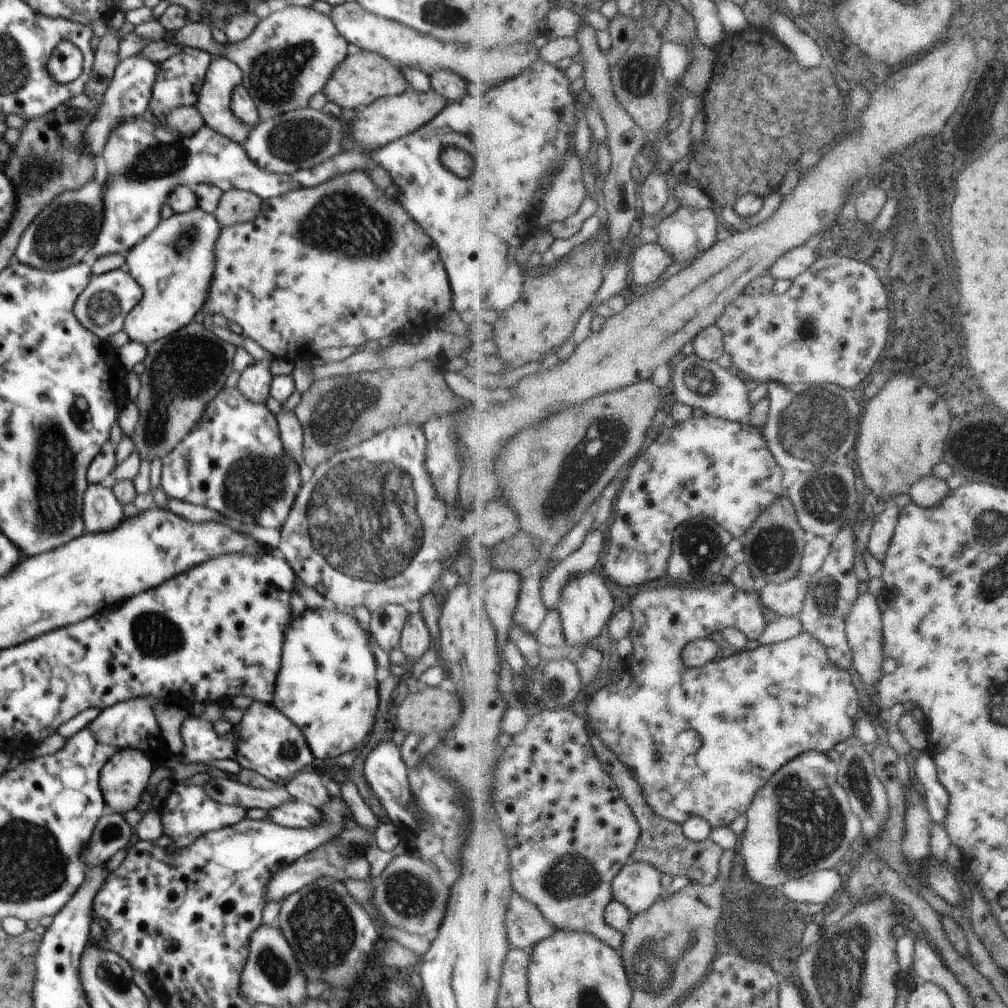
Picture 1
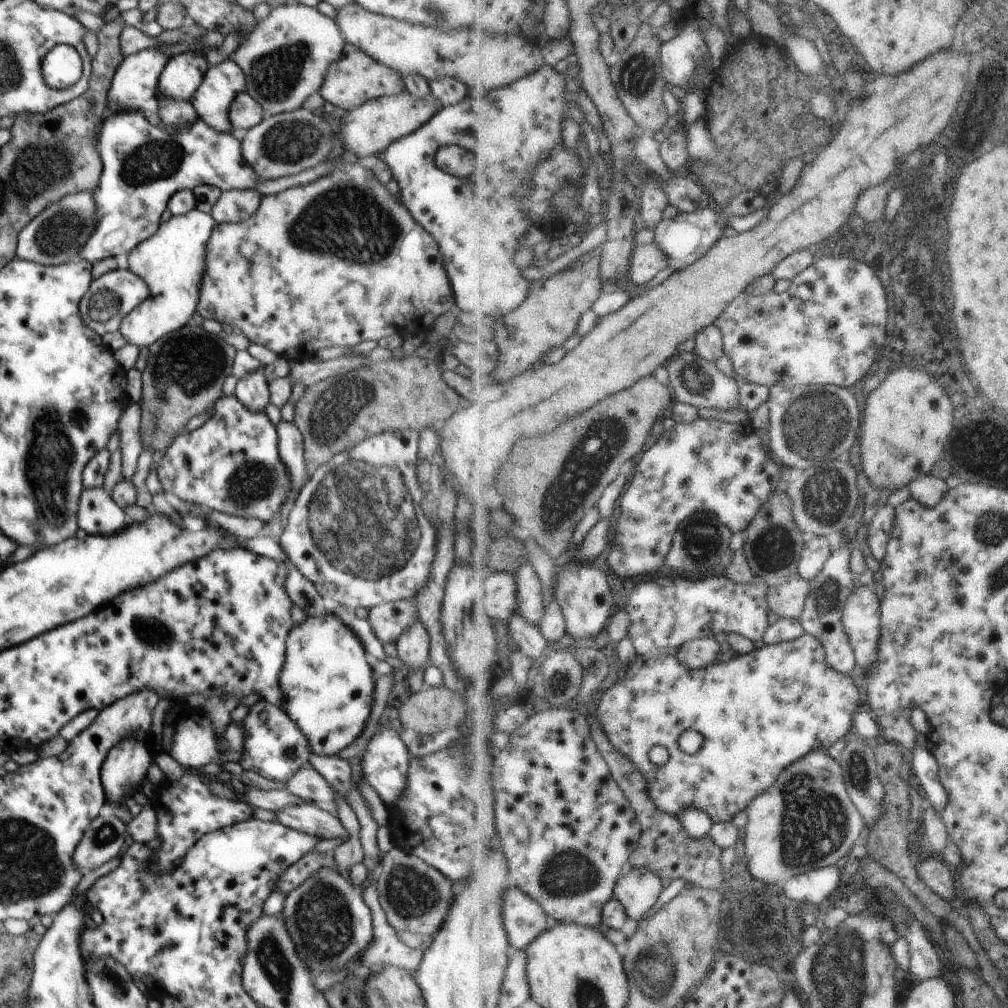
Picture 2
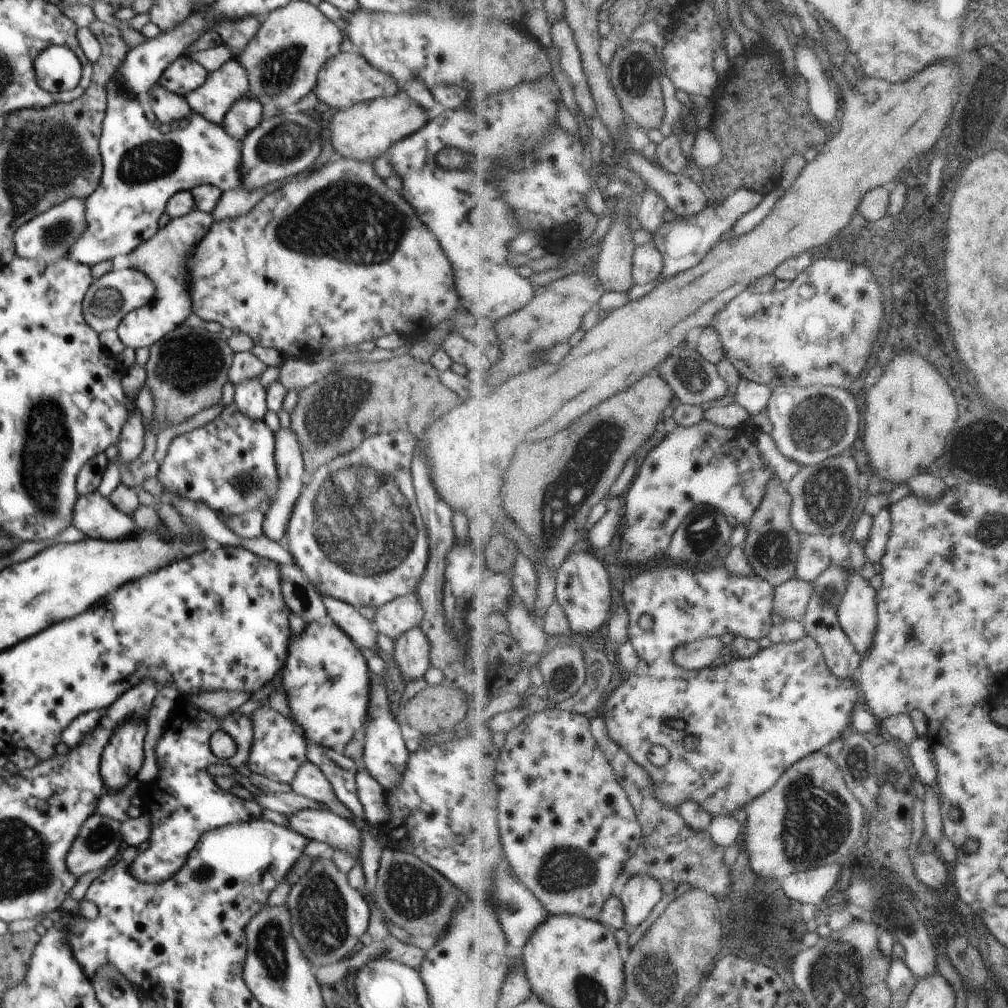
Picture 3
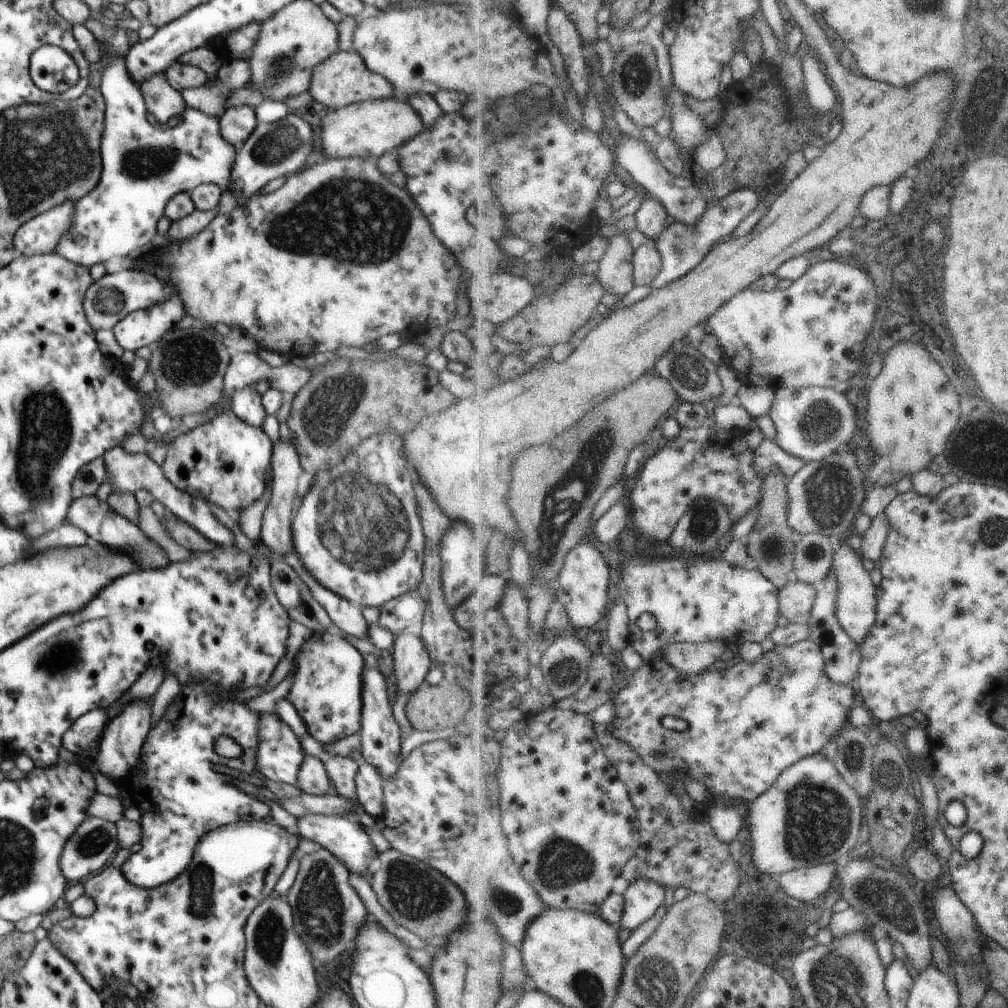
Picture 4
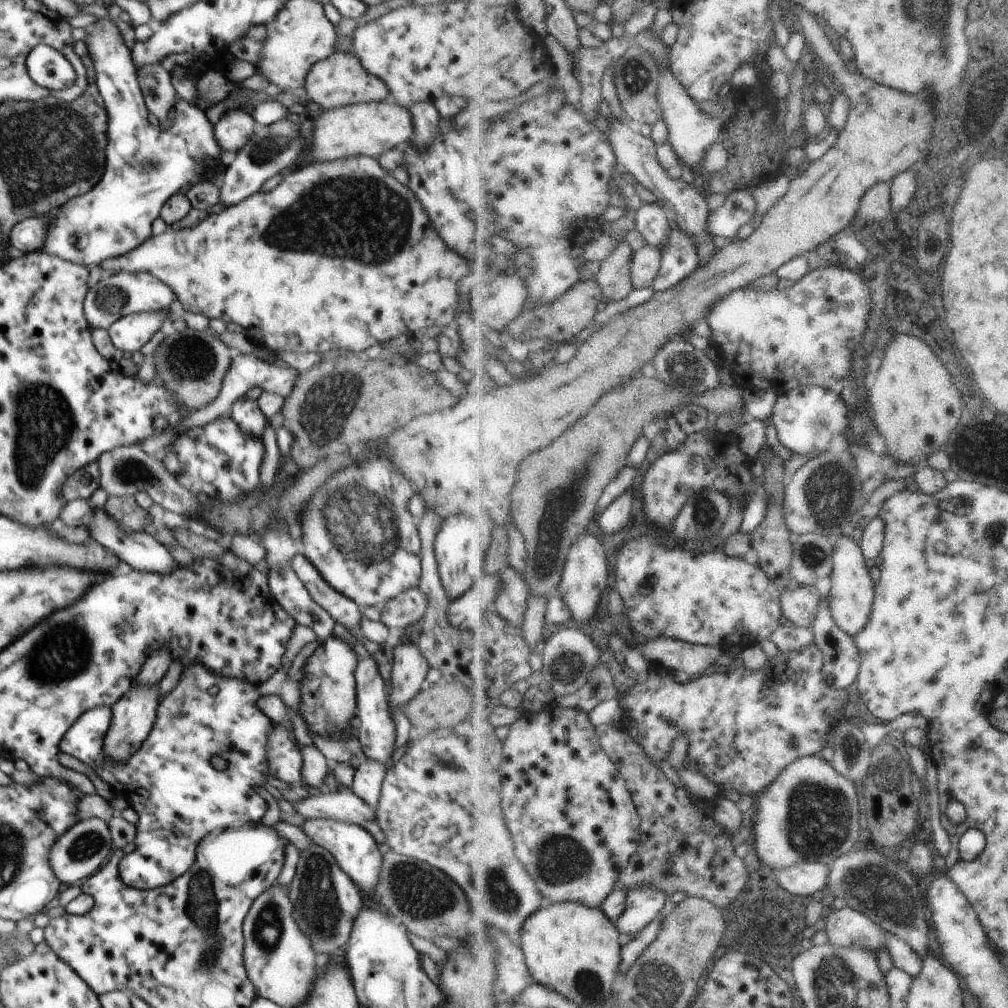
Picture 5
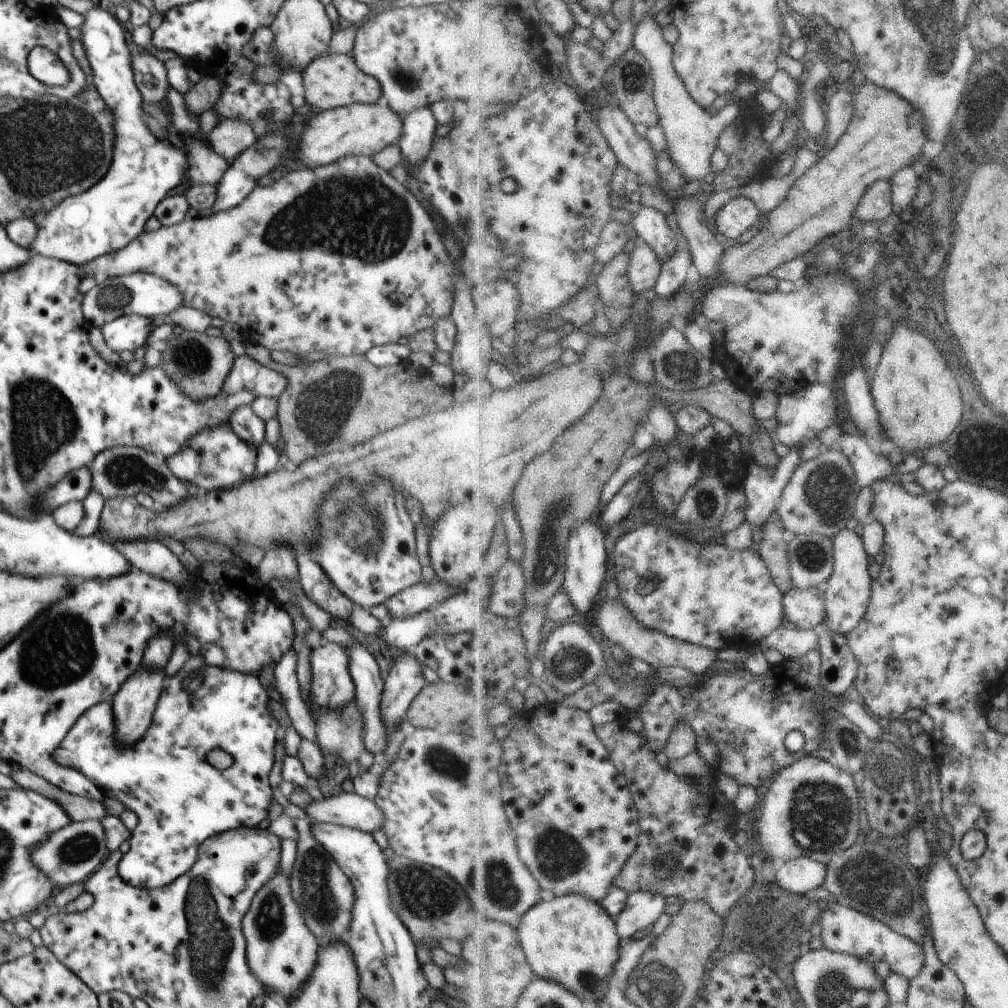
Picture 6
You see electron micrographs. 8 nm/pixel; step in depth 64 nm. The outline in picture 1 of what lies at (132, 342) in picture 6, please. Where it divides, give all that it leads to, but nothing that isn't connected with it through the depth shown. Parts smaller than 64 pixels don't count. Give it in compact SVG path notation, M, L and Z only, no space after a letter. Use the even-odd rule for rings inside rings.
M196 206L188 212L173 213L170 218L164 220L160 218L156 228L126 252L127 273L143 290L142 298L137 305L124 316L123 331L130 340L141 342L145 346L151 345L169 334L178 332L193 321L196 312L205 306L209 296L215 271L215 244L221 228L221 224L213 214Z

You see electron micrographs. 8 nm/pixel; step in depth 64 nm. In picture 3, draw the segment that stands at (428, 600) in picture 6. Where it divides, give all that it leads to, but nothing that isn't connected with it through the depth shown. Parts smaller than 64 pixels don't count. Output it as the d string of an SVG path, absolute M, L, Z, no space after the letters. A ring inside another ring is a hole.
M416 593L404 595L377 608L373 624L380 635L396 640L412 627L420 626L424 609Z

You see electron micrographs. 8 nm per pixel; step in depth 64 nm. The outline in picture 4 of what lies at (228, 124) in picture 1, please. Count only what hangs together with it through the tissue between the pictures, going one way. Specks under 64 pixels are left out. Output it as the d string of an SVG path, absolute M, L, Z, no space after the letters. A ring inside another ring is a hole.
M229 58L218 69L218 72L201 87L180 91L188 107L203 112L210 118L218 119L228 109L230 95L246 87L251 80L251 72L245 60Z

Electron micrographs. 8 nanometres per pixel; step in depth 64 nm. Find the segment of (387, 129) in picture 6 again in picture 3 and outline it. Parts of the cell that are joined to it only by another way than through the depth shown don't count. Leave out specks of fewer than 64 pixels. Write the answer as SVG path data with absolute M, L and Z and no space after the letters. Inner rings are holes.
M397 94L391 97L377 98L359 102L335 113L331 121L333 146L342 157L365 161L382 156L389 148L402 138L418 132L429 121L429 114L410 97L402 98Z

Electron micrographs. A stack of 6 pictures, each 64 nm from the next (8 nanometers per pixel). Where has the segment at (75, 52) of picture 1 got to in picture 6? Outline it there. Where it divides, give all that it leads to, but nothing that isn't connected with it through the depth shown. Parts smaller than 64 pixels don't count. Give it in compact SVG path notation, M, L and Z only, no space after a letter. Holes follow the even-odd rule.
M36 45L28 55L29 73L49 87L66 86L71 79L70 71L59 56L45 46Z

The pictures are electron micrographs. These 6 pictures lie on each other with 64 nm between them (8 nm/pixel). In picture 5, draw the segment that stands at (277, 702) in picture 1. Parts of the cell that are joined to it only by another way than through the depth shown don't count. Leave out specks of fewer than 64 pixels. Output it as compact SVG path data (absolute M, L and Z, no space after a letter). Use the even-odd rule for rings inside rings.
M330 635L325 641L320 642L302 667L308 671L301 682L301 712L308 725L316 731L333 725L335 734L340 735L355 726L353 724L357 707L355 670L359 658L346 641Z

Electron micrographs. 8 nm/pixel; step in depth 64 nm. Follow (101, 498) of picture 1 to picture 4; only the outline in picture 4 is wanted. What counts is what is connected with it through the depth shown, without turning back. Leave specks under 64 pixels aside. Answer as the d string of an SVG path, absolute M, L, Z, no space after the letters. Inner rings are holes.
M96 495L74 499L67 512L67 522L84 530L90 541L128 553L140 565L140 570L157 569L170 564L168 555L156 541L148 538L136 523L114 512L107 502L102 502Z

